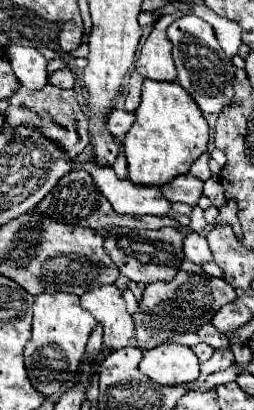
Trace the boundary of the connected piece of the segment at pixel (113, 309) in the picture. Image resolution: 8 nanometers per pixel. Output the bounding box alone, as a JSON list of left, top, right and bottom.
[81,285,133,351]

